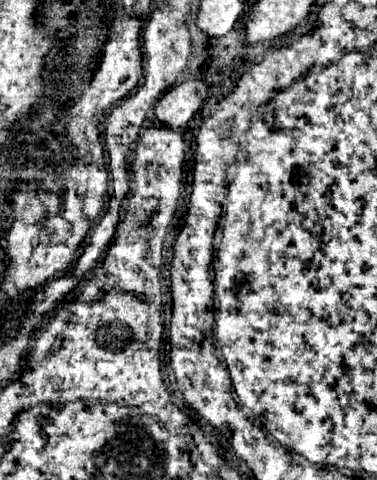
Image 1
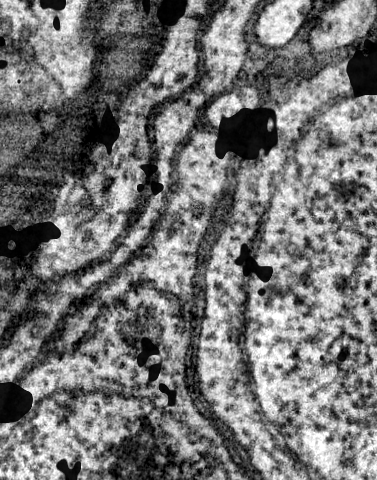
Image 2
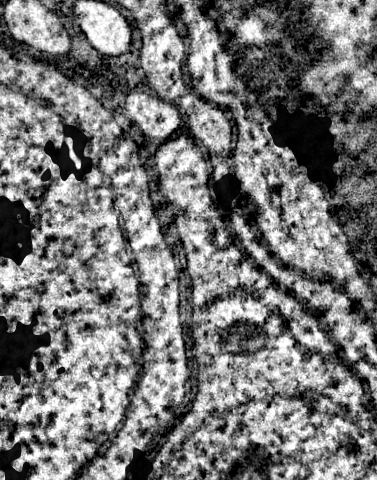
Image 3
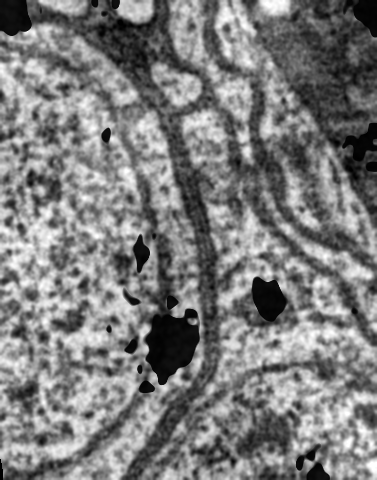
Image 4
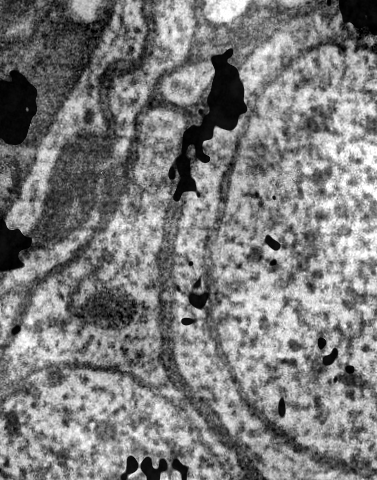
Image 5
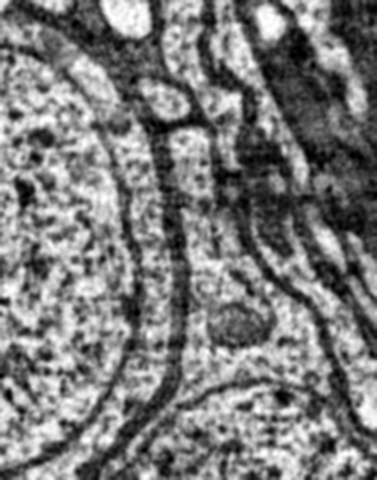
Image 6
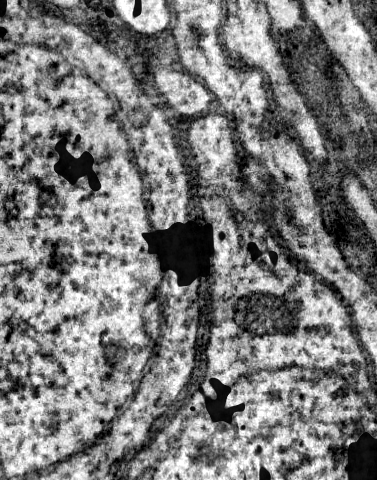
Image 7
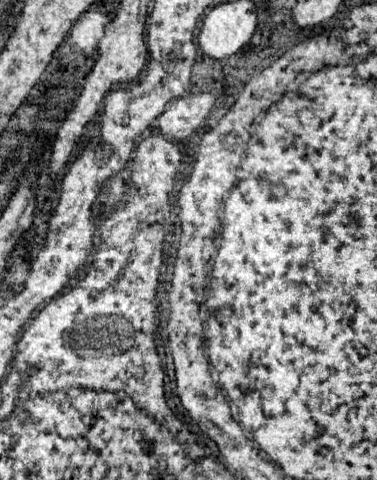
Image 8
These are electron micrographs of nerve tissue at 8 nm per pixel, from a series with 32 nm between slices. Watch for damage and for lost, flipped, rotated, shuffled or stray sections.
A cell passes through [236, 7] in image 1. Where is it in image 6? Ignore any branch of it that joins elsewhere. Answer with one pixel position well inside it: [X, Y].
[124, 9]

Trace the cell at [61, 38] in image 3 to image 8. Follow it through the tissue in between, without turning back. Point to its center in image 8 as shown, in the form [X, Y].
[320, 2]

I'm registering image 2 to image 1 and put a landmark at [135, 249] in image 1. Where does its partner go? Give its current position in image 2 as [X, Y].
[174, 249]

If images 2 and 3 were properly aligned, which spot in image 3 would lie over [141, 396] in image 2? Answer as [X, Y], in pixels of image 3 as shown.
[242, 402]

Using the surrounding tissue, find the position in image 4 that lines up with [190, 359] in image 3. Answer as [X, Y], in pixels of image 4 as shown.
[209, 327]

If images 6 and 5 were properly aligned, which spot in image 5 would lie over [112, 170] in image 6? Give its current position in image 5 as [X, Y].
[235, 156]

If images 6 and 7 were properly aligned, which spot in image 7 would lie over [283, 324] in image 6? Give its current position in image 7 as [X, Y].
[308, 310]

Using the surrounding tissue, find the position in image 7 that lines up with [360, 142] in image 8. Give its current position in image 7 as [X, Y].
[10, 119]

